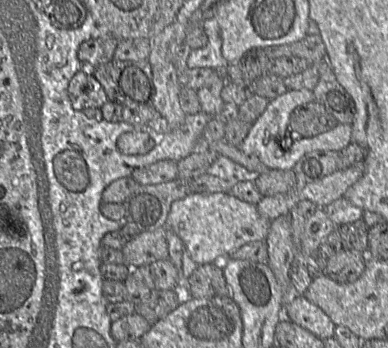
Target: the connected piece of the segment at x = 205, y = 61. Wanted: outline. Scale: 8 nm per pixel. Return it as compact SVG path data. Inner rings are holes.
M216 18L205 20L203 28L207 34L208 43L201 49L192 49L187 60L187 68L210 68L224 71L229 63L222 55L222 38Z

